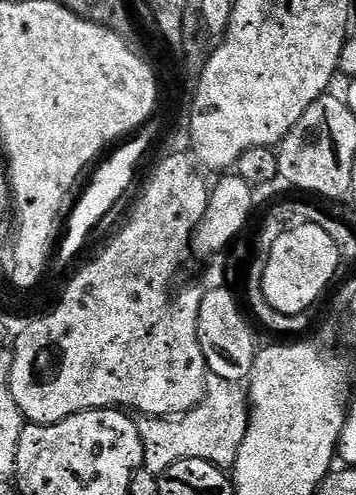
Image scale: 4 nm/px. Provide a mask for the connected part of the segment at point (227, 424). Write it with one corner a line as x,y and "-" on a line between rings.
208,376
205,393
197,407
177,417
140,416
136,420
143,448
143,468
162,475
166,469
173,467
173,463
181,463
181,459
205,459
205,463
230,471
237,463
241,443
245,443
250,418
248,390
238,381

